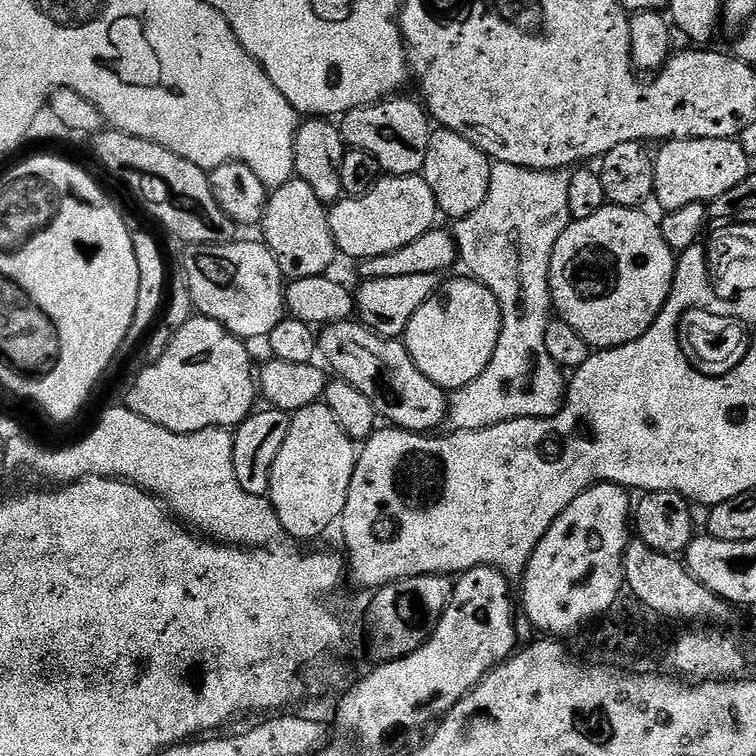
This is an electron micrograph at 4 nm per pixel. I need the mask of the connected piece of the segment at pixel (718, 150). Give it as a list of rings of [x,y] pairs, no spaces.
[[[739,139],[731,140],[670,140],[659,145],[660,153],[654,156],[654,200],[664,207],[665,213],[682,210],[691,204],[707,205],[718,199],[726,190],[734,190],[738,182],[748,177],[750,157],[744,152]]]

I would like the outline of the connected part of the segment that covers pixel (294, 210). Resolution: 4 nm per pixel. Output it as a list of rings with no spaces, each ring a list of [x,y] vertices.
[[[299,178],[287,180],[280,188],[271,189],[264,211],[262,240],[278,260],[278,266],[289,281],[323,276],[338,257],[334,234],[328,221],[329,209]]]

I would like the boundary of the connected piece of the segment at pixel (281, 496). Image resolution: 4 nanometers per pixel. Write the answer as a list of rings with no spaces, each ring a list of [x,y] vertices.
[[[323,402],[293,412],[291,418],[290,430],[286,430],[286,438],[282,441],[282,450],[278,450],[278,458],[274,458],[267,497],[278,514],[281,529],[287,535],[289,532],[296,540],[316,540],[335,520],[337,523],[344,515],[344,507],[350,494],[350,482],[356,469],[358,448],[348,437],[346,430],[338,426],[334,410],[330,410]]]

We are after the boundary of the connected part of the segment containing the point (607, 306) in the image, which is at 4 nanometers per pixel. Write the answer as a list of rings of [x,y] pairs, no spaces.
[[[608,204],[590,218],[573,220],[550,258],[548,281],[555,315],[574,326],[589,349],[620,349],[642,338],[664,309],[677,259],[662,238],[659,223],[640,208]]]

